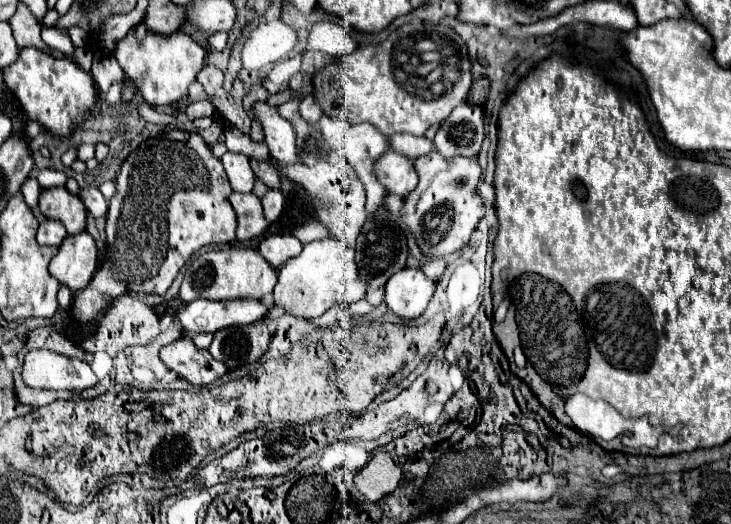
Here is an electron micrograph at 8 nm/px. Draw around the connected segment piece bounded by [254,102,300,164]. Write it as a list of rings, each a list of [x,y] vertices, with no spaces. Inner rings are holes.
[[[256,102],[254,114],[264,128],[264,140],[274,160],[284,164],[300,164],[296,148],[296,132],[288,120],[284,120],[276,108]]]

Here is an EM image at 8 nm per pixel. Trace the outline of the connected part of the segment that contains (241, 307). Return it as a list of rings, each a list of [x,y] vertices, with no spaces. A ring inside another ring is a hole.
[[[204,300],[190,302],[180,312],[180,324],[186,332],[218,332],[228,326],[252,324],[268,314],[262,300]]]

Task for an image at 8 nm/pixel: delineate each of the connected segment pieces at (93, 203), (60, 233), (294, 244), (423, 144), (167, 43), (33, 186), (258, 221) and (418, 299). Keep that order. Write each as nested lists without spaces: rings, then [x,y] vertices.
[[[90,186],[90,188],[80,190],[80,198],[84,200],[84,204],[86,204],[88,212],[90,212],[94,218],[100,218],[100,216],[104,216],[104,214],[106,214],[108,202],[106,202],[106,198],[102,196],[102,192],[100,192],[98,188]]]
[[[44,220],[42,224],[40,224],[40,228],[38,228],[38,236],[36,236],[36,240],[38,240],[38,244],[42,244],[42,246],[60,246],[62,244],[62,240],[66,238],[66,228],[58,222],[58,220]]]
[[[276,234],[276,236],[264,238],[260,242],[258,250],[274,268],[280,268],[280,264],[286,264],[290,258],[294,258],[302,252],[302,244],[292,234],[282,234],[282,236]]]
[[[394,134],[390,136],[390,148],[398,154],[404,154],[408,158],[418,158],[434,150],[434,142],[426,136],[408,136],[408,134]]]
[[[138,24],[132,28],[126,38],[122,38],[116,44],[114,50],[116,60],[120,62],[122,70],[128,78],[134,78],[138,82],[140,94],[146,98],[152,106],[168,106],[176,104],[184,96],[188,96],[188,86],[196,80],[198,72],[202,70],[206,50],[200,48],[190,36],[184,32],[174,32],[170,36],[154,34],[146,28],[146,24]]]
[[[30,178],[28,182],[24,182],[21,187],[21,192],[26,198],[26,204],[30,208],[36,208],[38,206],[38,194],[40,194],[40,184],[36,178]]]
[[[232,192],[230,194],[230,202],[236,210],[236,220],[238,220],[238,228],[236,228],[236,238],[240,242],[250,240],[254,236],[260,236],[268,222],[264,220],[264,210],[262,210],[262,202],[256,194],[246,192]]]
[[[404,268],[386,282],[386,304],[400,318],[418,318],[426,310],[434,288],[434,280],[420,268]]]

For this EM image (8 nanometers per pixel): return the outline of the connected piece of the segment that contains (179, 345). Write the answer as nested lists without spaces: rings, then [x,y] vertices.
[[[182,336],[164,346],[160,350],[160,358],[170,370],[178,372],[180,378],[196,386],[212,384],[228,370],[224,364],[220,364],[220,360],[212,360],[208,350],[200,350],[188,336]]]

